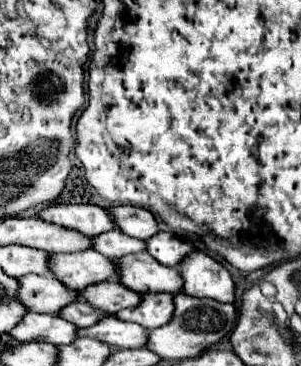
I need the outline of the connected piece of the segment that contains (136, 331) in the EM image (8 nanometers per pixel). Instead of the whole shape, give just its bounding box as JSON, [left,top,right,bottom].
[77,318,143,348]

